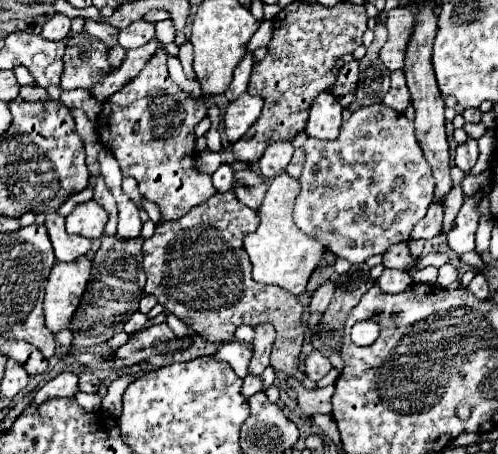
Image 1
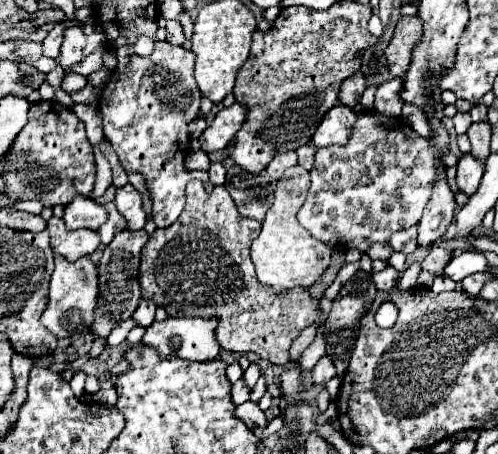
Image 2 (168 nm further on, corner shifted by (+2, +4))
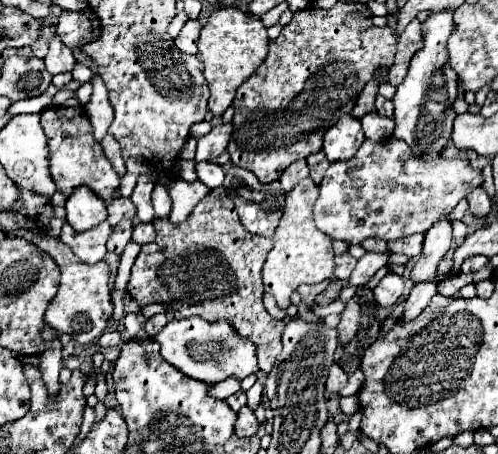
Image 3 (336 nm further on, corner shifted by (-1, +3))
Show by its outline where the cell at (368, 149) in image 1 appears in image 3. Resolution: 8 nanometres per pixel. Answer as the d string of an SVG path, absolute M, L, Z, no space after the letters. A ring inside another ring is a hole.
M366 139L352 159L328 167L314 205L314 219L320 231L348 245L356 245L368 237L392 241L426 233L440 217L450 215L460 199L482 185L482 171L472 169L468 161L422 159L404 141L384 139L376 143Z

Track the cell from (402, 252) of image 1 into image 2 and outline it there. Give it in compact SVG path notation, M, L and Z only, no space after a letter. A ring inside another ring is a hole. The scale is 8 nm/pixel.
M385 242L385 244L373 244L371 248L369 248L369 258L379 258L379 260L389 260L389 256L393 254L393 248L391 248L391 244L389 242Z

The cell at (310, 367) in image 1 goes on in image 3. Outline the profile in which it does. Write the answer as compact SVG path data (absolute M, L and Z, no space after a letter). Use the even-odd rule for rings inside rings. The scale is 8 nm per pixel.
M332 365L328 381L326 381L326 391L328 393L340 393L340 389L346 387L346 383L348 383L348 375L338 365Z

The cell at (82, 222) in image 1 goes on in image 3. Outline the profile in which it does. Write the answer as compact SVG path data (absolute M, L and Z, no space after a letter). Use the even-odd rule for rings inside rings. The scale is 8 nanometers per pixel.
M82 185L68 197L66 213L66 221L76 231L88 231L106 219L106 203Z

